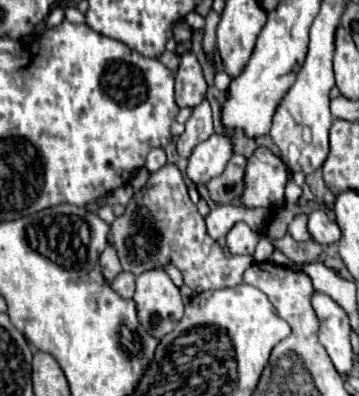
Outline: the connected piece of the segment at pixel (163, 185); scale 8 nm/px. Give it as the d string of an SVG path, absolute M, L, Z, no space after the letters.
M173 163L151 173L147 185L133 197L133 205L129 203L125 215L117 217L111 225L109 241L119 249L125 271L139 275L147 269L173 263L195 293L239 285L245 269L253 265L253 257L225 257L217 241L207 235L205 221L191 203L183 175Z

